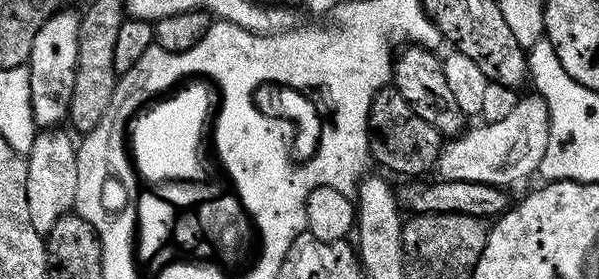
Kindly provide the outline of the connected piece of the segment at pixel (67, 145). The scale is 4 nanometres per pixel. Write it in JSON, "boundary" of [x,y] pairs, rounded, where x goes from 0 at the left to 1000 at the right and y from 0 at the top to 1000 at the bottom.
{"boundary":[[[70,462],[53,505],[53,527],[43,570],[47,606],[47,763],[53,778],[53,806],[70,846],[100,792],[100,778],[119,767],[127,728],[127,649],[130,645],[130,530],[125,502],[117,502],[104,462]]]}

